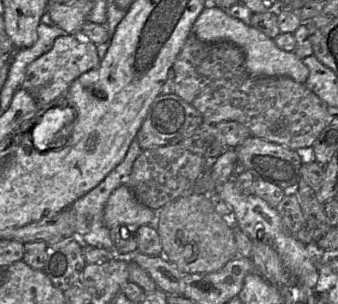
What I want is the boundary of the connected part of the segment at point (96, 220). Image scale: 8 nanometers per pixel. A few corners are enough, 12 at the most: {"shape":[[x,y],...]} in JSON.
{"shape":[[135,138],[125,158],[69,207],[87,245],[114,249],[103,220],[111,193],[127,184],[142,151]]}

